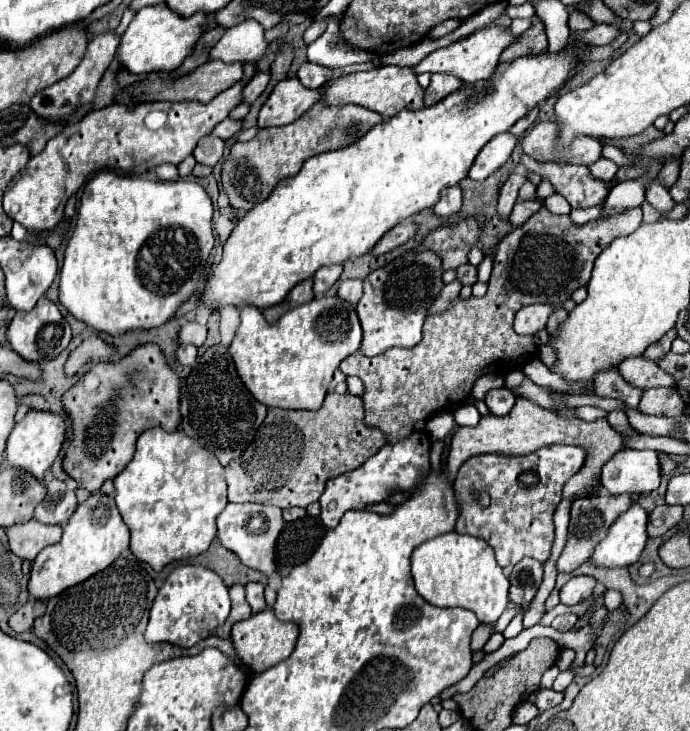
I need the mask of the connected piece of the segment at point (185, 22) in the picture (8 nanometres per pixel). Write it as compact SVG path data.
M165 4L141 8L135 14L135 18L131 20L131 24L127 26L125 34L121 36L117 60L131 74L147 76L151 72L173 72L187 58L187 54L191 52L191 48L203 34L205 24L207 24L205 14L195 14L191 18L183 18L183 16L175 14L171 8L167 8Z

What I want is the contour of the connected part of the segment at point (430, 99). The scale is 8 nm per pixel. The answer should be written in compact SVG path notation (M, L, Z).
M433 74L431 84L425 90L425 106L433 106L435 102L443 100L447 94L461 88L461 84L463 82L453 74Z

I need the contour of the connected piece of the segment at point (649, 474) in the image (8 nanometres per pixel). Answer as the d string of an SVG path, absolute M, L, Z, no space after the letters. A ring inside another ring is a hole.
M623 448L605 466L601 484L609 494L649 494L659 486L659 458L655 450Z

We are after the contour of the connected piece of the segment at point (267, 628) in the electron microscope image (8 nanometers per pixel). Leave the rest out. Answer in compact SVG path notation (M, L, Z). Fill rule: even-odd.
M265 608L253 614L251 618L237 622L231 632L235 652L239 654L243 664L247 664L253 672L265 672L267 668L275 666L279 660L285 660L293 652L297 636L299 636L299 626L295 622L277 620L271 608Z

